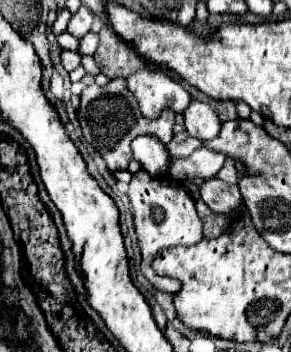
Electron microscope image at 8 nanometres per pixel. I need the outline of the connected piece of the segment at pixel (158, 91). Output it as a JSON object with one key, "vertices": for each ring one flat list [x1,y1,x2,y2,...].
{"vertices":[[138,71,134,75,126,77,128,89,134,93,142,113,146,117,158,117,160,109,170,107,176,113,182,113,192,97,186,93,184,87,180,87,174,79,162,75,162,73,150,73,150,71]]}

